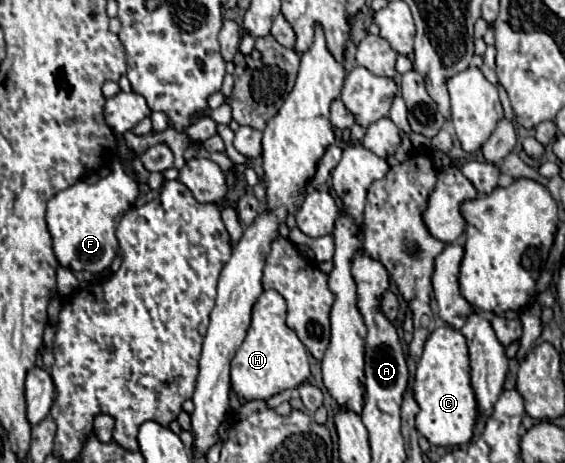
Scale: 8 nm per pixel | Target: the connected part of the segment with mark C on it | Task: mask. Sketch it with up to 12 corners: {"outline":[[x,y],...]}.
{"outline":[[429,335],[413,391],[431,445],[473,439],[479,411],[467,339]]}

